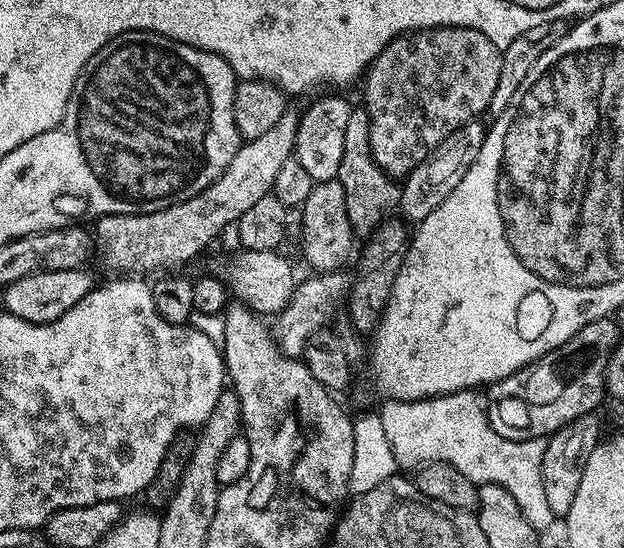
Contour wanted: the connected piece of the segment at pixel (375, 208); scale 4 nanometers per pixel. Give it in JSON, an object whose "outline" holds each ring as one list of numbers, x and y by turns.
{"outline":[[353,107,350,122,346,122,346,143,342,146,342,166,338,177,346,194,346,214,350,218,353,237,368,238,399,209,401,185,378,167,370,150,368,109]]}

